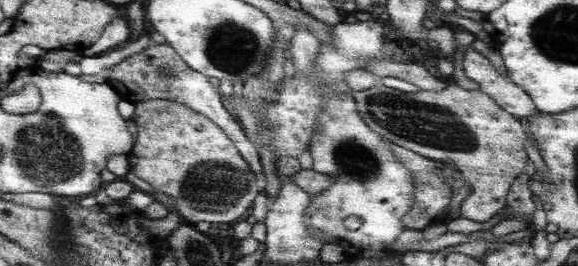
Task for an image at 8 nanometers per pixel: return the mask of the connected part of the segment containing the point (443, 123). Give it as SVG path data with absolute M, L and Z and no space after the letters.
M448 80L447 87L441 92L420 90L407 94L376 85L351 95L365 124L383 140L428 159L450 160L457 165L457 170L472 189L461 203L461 218L487 223L506 205L505 197L514 179L525 173L527 131L519 118L503 111L480 90L467 91Z

